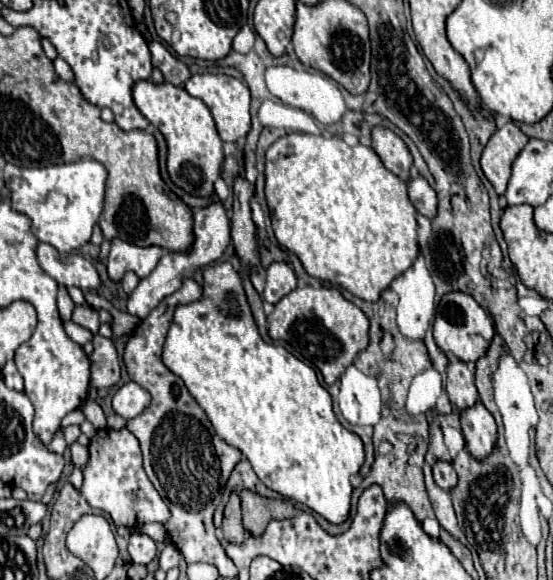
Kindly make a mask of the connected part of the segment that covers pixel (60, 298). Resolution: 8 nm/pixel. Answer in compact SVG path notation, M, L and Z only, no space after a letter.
M59 286L57 296L57 306L59 314L61 314L61 318L63 318L63 322L71 320L71 312L73 312L75 304L71 302L71 298L69 298L69 294L67 294L67 290L65 290L63 286Z

